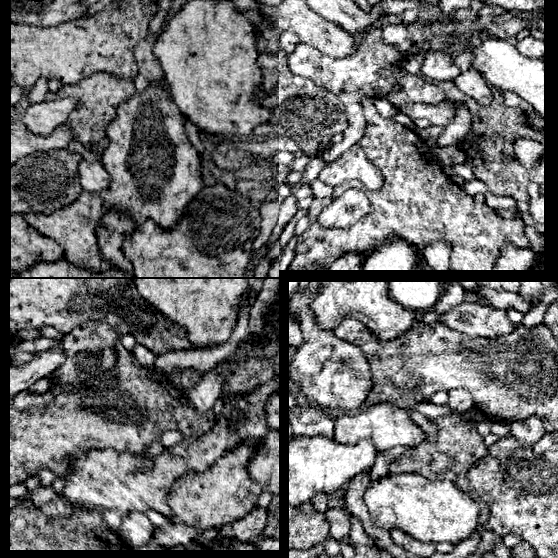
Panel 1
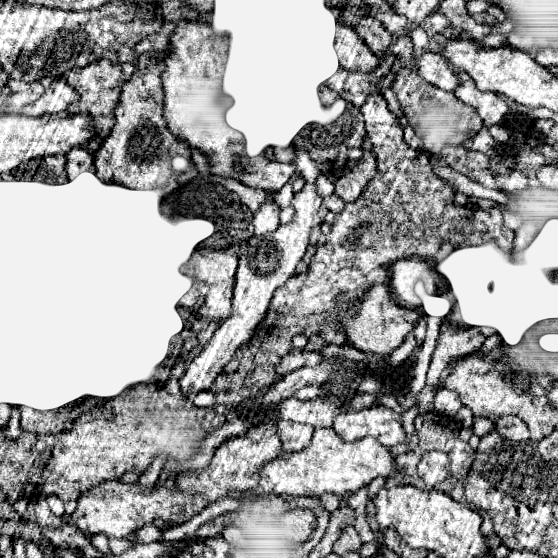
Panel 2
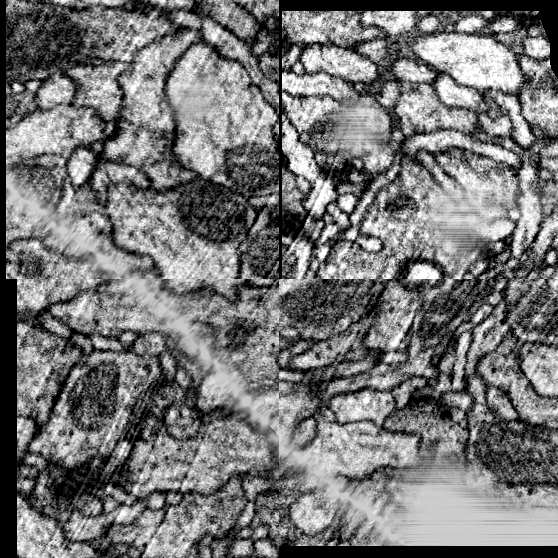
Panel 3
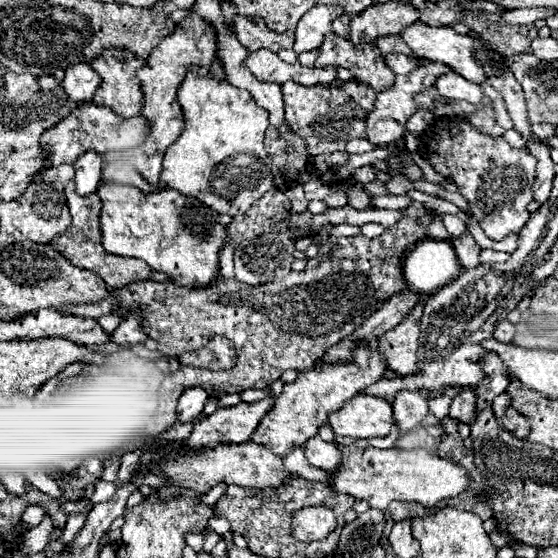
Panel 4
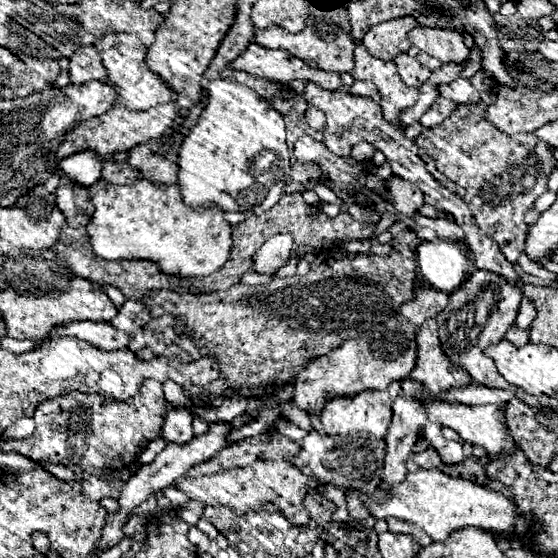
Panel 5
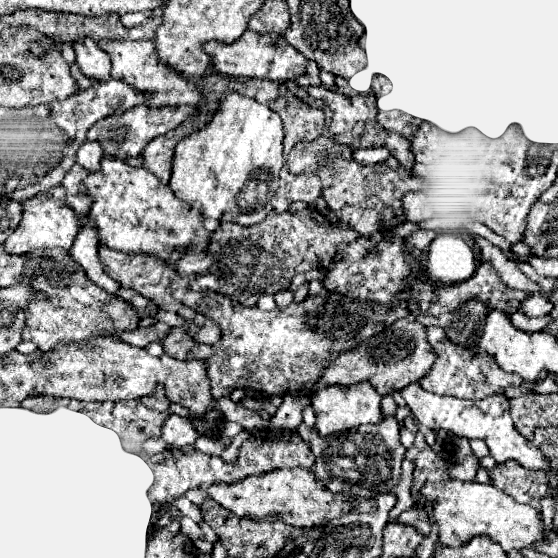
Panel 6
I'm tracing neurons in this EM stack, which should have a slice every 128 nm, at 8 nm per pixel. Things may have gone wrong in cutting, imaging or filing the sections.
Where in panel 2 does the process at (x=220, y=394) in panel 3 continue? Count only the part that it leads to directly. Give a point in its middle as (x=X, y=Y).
(x=269, y=262)

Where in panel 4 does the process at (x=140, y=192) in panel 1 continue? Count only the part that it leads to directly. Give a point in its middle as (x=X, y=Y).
(x=194, y=43)

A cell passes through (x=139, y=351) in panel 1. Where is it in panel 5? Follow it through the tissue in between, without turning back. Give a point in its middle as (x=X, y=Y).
(x=133, y=316)

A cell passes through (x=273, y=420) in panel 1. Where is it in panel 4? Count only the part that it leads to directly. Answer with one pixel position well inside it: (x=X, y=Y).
(x=320, y=455)

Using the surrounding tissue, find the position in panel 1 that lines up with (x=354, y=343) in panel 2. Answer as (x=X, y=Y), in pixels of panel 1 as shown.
(x=357, y=340)

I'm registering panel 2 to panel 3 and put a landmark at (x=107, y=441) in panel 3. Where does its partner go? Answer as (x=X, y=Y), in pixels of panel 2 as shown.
(x=82, y=433)

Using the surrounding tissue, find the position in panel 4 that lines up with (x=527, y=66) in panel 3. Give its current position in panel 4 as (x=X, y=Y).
(x=534, y=68)

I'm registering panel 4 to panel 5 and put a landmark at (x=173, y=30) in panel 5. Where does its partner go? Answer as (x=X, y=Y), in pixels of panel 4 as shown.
(x=177, y=40)

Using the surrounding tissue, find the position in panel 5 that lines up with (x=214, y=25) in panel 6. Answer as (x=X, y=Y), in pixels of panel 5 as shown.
(x=216, y=24)

